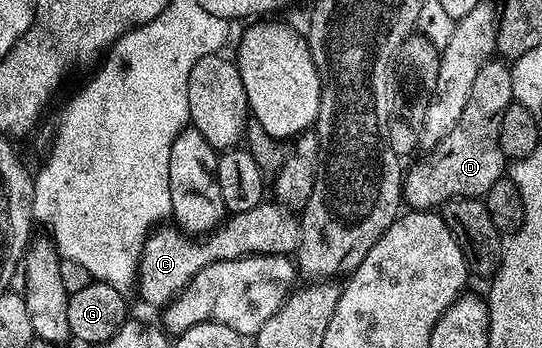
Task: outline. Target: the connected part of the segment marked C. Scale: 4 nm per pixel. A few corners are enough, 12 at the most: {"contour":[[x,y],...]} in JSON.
{"contour":[[265,199],[202,235],[171,223],[147,234],[137,290],[167,307],[197,271],[294,254],[303,227]]}

